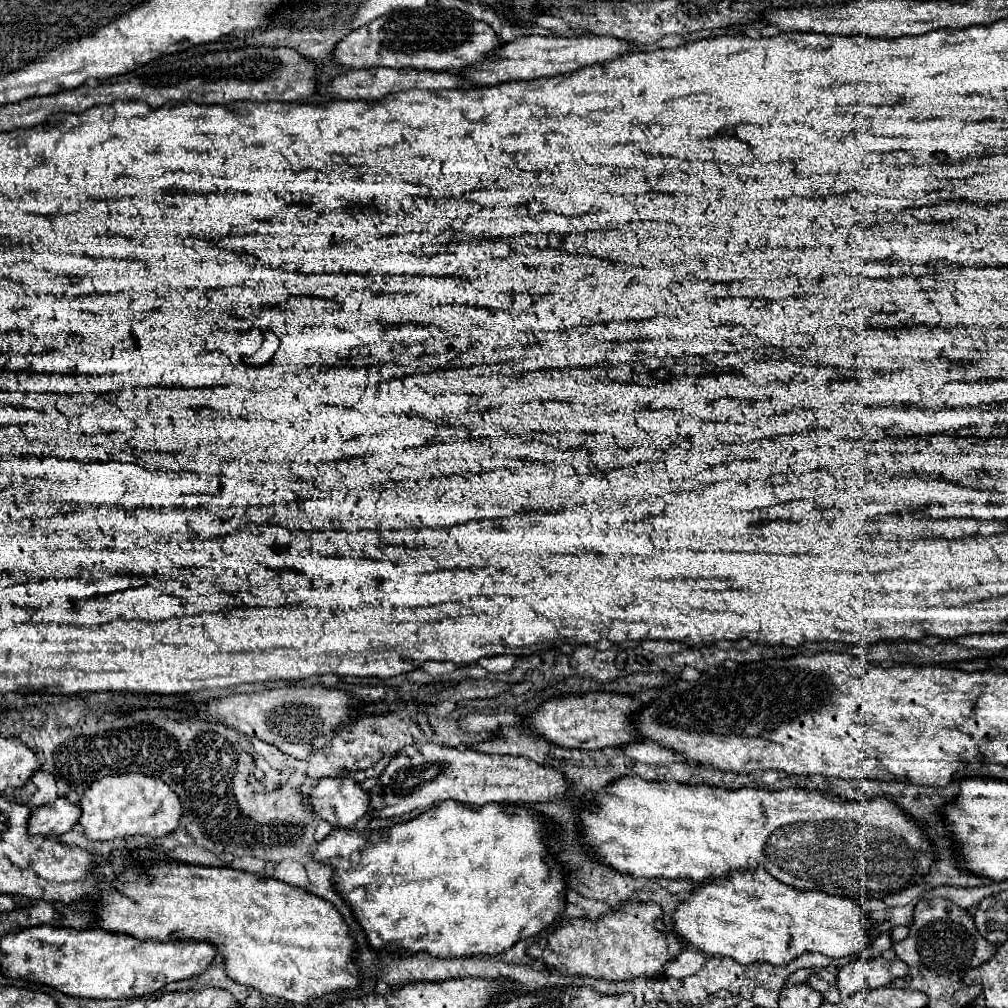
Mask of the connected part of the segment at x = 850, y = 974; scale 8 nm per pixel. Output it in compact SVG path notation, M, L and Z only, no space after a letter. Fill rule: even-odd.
M882 956L866 958L866 960L856 960L842 966L838 970L836 986L842 996L850 996L866 988L888 986L894 978L900 978L906 974L908 974L908 966L898 958L894 960L886 960Z

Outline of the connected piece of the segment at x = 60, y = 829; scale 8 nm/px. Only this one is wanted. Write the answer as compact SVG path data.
M58 798L56 802L32 810L28 822L28 834L46 838L60 836L72 830L72 826L78 822L78 816L80 808L76 804L70 804L66 798Z

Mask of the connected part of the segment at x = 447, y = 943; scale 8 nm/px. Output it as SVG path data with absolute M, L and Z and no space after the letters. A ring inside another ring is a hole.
M442 802L418 818L410 822L402 822L390 828L382 828L378 832L364 830L364 832L354 832L346 828L334 828L324 840L316 844L316 850L312 852L316 862L322 862L326 866L332 866L334 874L334 890L340 894L340 898L350 906L354 920L362 926L368 946L372 950L380 950L382 954L392 954L392 952L426 952L434 958L466 958L466 956L494 956L506 952L514 942L536 936L540 930L548 928L562 912L566 906L564 894L566 888L562 886L562 870L558 862L552 862L550 854L546 852L546 842L544 842L544 826L536 818L532 818L532 812L528 808L520 806L502 806L502 804L490 804L490 806L470 806L470 804L460 804L460 802Z

